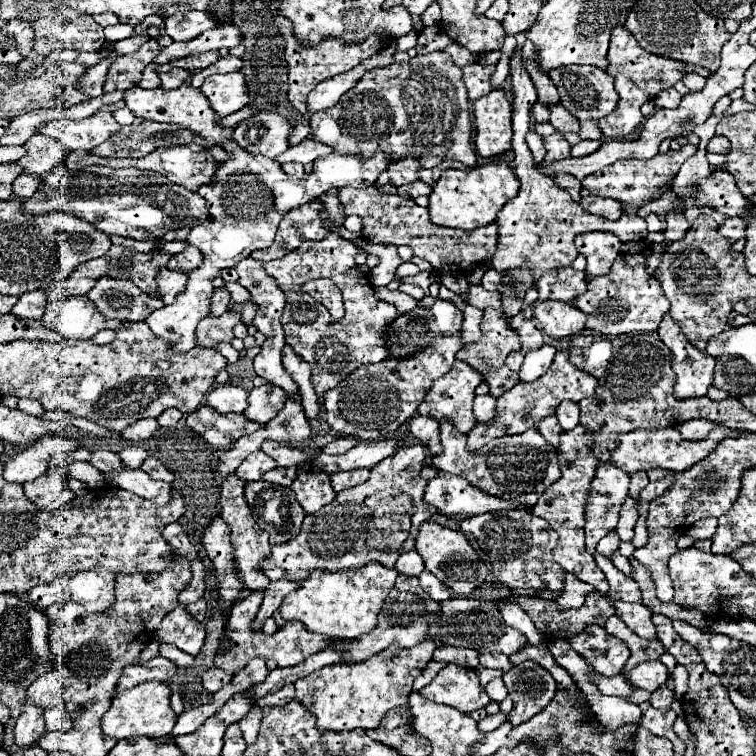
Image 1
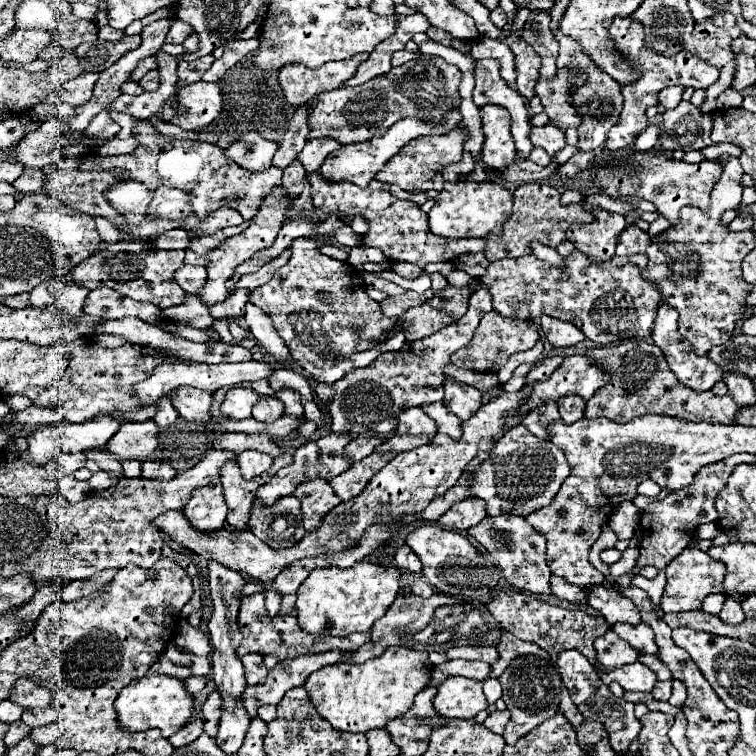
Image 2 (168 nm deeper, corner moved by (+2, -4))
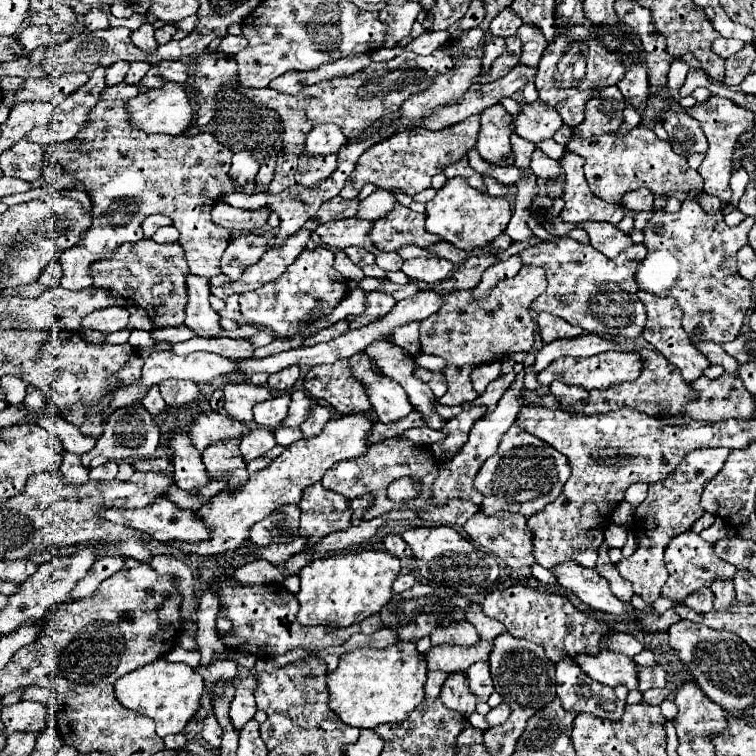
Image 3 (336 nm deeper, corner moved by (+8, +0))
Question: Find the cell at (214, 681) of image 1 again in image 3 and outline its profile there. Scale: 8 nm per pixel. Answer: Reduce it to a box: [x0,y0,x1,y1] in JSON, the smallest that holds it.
[203,715,223,749]

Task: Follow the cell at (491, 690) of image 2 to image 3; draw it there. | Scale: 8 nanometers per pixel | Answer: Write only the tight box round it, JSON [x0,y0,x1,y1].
[465,661,493,701]

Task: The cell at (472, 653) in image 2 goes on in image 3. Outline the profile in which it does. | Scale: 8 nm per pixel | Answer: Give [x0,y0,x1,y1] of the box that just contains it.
[431,621,479,645]

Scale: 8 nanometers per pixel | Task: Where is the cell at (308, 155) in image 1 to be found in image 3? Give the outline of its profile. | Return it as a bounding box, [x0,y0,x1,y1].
[305,125,347,155]

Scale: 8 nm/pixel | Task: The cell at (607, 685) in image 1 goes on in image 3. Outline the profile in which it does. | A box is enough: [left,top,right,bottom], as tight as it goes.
[643,687,671,705]

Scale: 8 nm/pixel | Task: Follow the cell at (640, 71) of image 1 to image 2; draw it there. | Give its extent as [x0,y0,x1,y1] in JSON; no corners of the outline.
[607,19,719,151]

